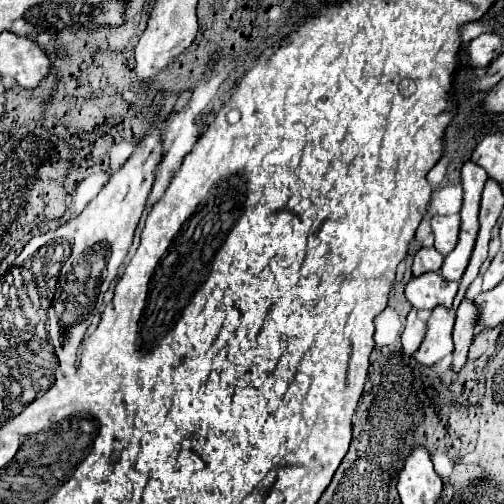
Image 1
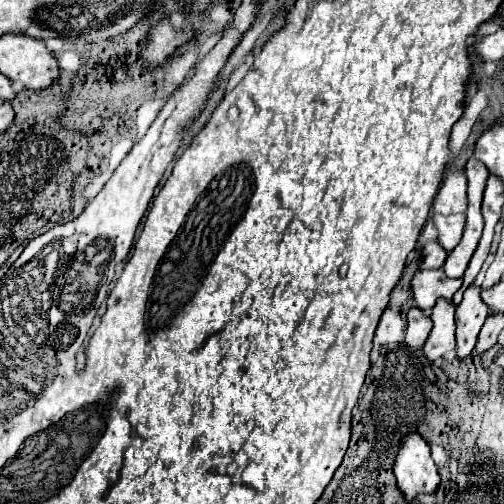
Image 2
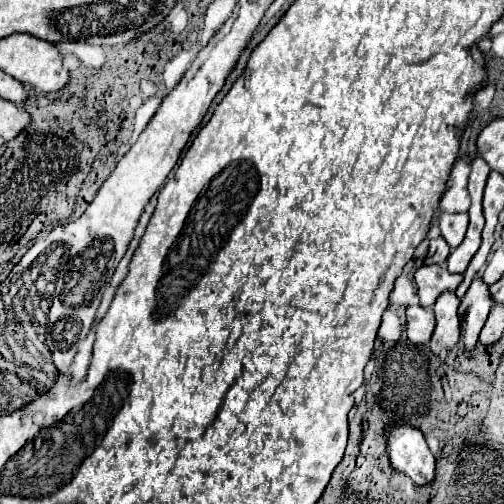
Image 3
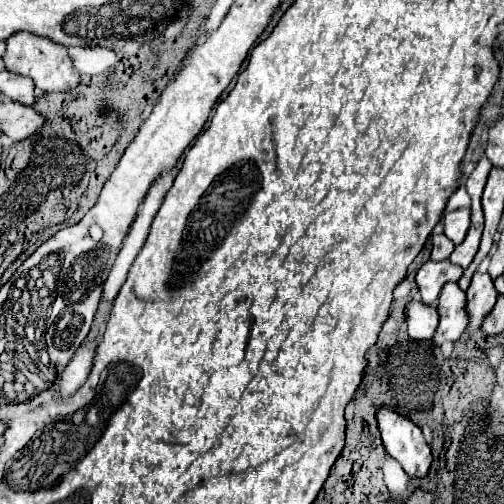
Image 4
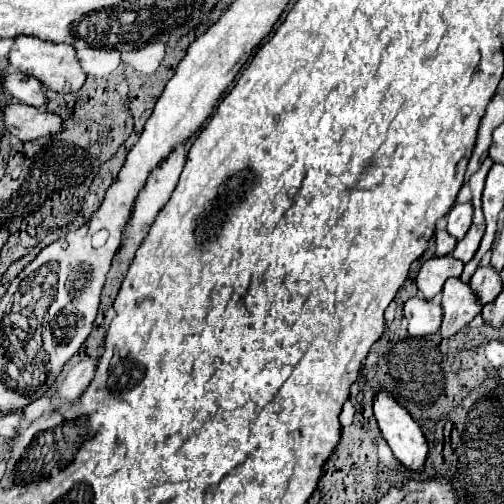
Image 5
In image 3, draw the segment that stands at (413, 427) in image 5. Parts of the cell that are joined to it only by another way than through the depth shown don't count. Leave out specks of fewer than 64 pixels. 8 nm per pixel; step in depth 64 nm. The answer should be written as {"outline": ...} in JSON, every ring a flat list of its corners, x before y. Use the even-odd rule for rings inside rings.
{"outline":[[412,426,388,430,390,462,396,472,406,474,416,486,432,484,436,478,436,458,432,456,422,432]]}

